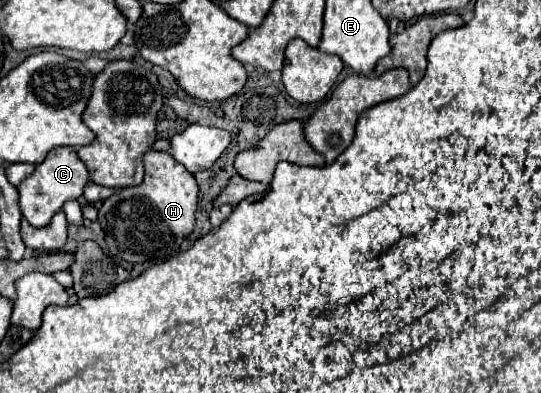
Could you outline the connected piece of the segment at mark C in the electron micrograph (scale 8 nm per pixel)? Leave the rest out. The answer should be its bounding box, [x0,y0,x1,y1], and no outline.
[19,147,89,227]

